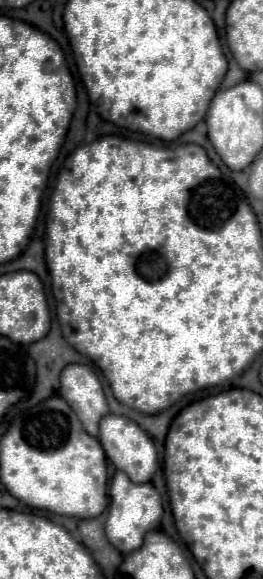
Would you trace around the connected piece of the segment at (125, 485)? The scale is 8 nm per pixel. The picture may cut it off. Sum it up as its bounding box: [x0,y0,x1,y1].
[106,473,162,553]

